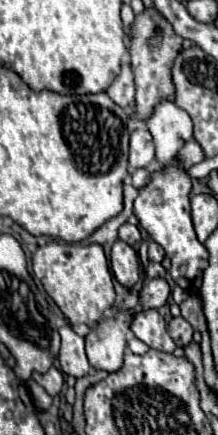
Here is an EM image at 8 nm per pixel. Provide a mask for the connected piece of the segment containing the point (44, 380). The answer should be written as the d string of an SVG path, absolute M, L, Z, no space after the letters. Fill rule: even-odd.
M52 366L48 372L44 372L44 374L34 372L32 378L34 378L50 396L58 396L60 390L62 390L62 386L64 386L64 376L62 376L62 372L60 372L58 368L54 368L54 366Z

